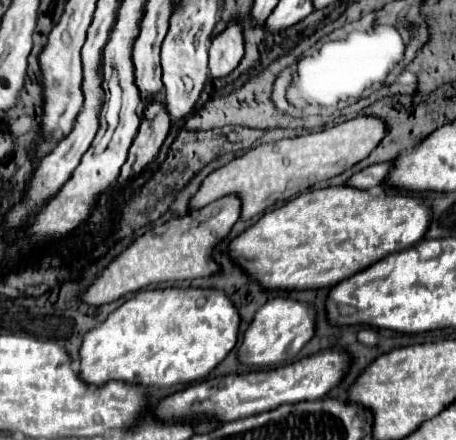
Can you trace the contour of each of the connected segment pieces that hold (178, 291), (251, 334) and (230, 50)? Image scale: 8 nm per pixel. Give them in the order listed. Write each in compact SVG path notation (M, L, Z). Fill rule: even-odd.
M165 287L139 291L113 311L107 321L91 329L81 345L81 369L79 375L87 383L105 383L111 379L139 383L143 387L171 387L179 383L191 383L207 377L237 345L241 315L233 301L221 289L201 287Z
M273 297L269 299L257 313L249 329L245 331L243 345L239 347L239 361L257 367L275 367L291 361L315 333L317 311L309 303L301 303L289 297Z
M231 23L221 35L213 37L209 47L211 79L227 77L243 59L243 31L241 25Z

